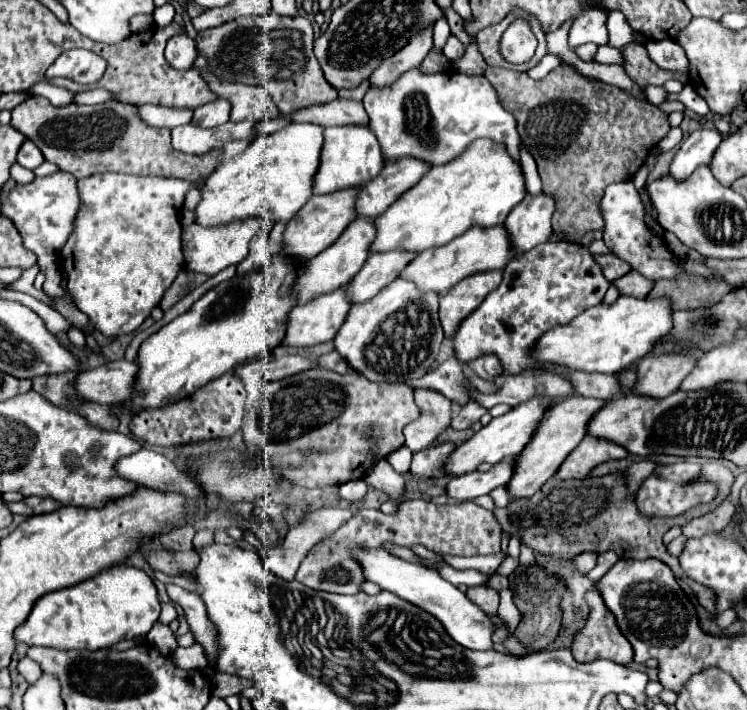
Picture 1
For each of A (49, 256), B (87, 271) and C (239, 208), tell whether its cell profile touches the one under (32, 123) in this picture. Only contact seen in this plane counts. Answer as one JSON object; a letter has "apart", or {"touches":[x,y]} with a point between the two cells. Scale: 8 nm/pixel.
{"A":{"touches":[69,173]},"B":{"touches":[139,175]},"C":{"touches":[209,175]}}

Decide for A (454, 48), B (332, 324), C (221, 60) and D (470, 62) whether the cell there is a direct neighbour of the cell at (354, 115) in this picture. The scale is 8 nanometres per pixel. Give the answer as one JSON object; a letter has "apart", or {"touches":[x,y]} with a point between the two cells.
{"A":"apart","B":"apart","C":{"touches":[307,106]},"D":"apart"}

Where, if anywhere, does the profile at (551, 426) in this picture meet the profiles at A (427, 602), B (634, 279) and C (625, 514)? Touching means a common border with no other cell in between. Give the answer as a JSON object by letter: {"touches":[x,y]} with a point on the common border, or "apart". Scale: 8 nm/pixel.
{"A":"apart","B":"apart","C":{"touches":[536,491]}}

